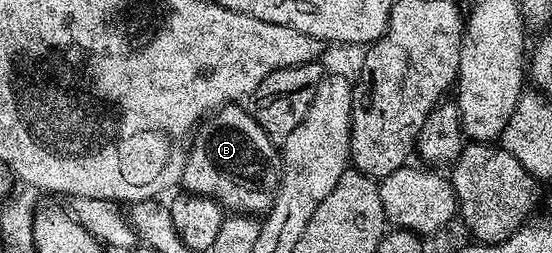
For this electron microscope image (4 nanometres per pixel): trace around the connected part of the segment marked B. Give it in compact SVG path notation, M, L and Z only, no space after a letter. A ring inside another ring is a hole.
M238 103L224 105L199 124L188 149L180 185L185 192L211 197L231 214L262 215L278 196L282 158L279 146L256 123L253 112L242 107Z

